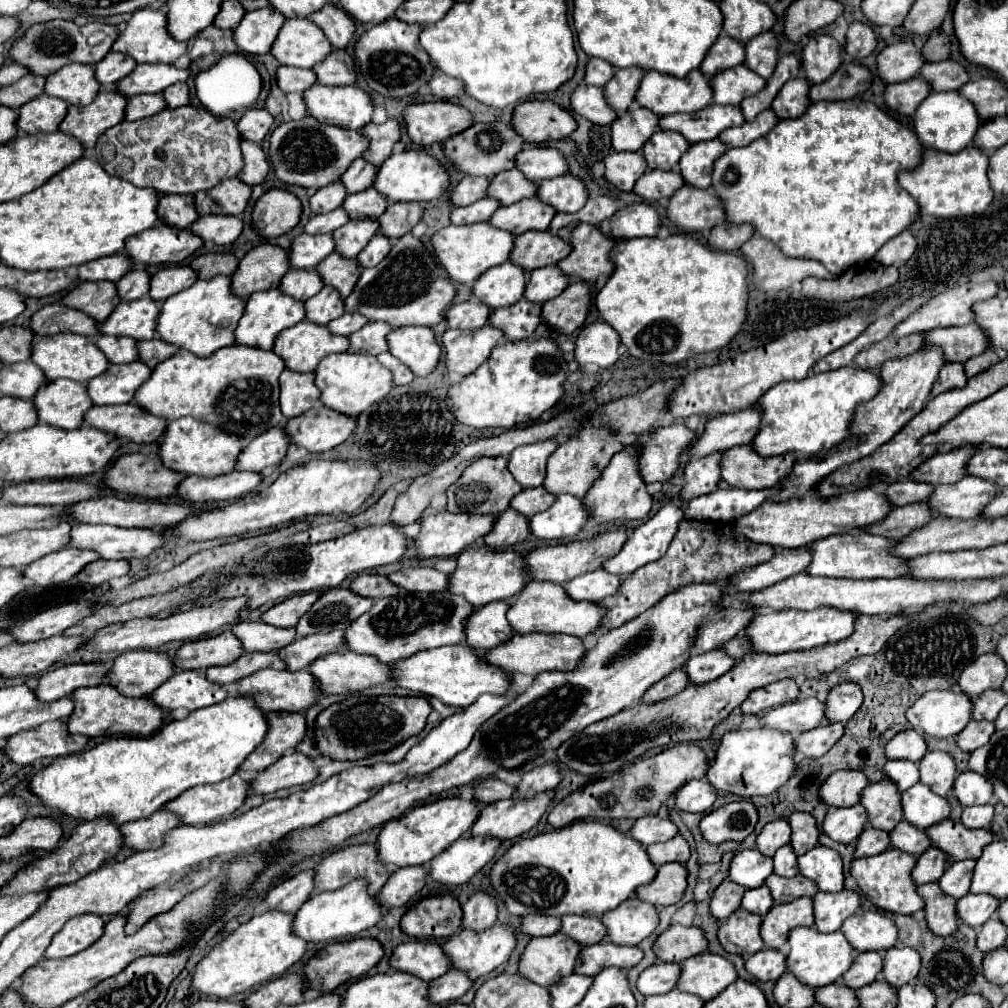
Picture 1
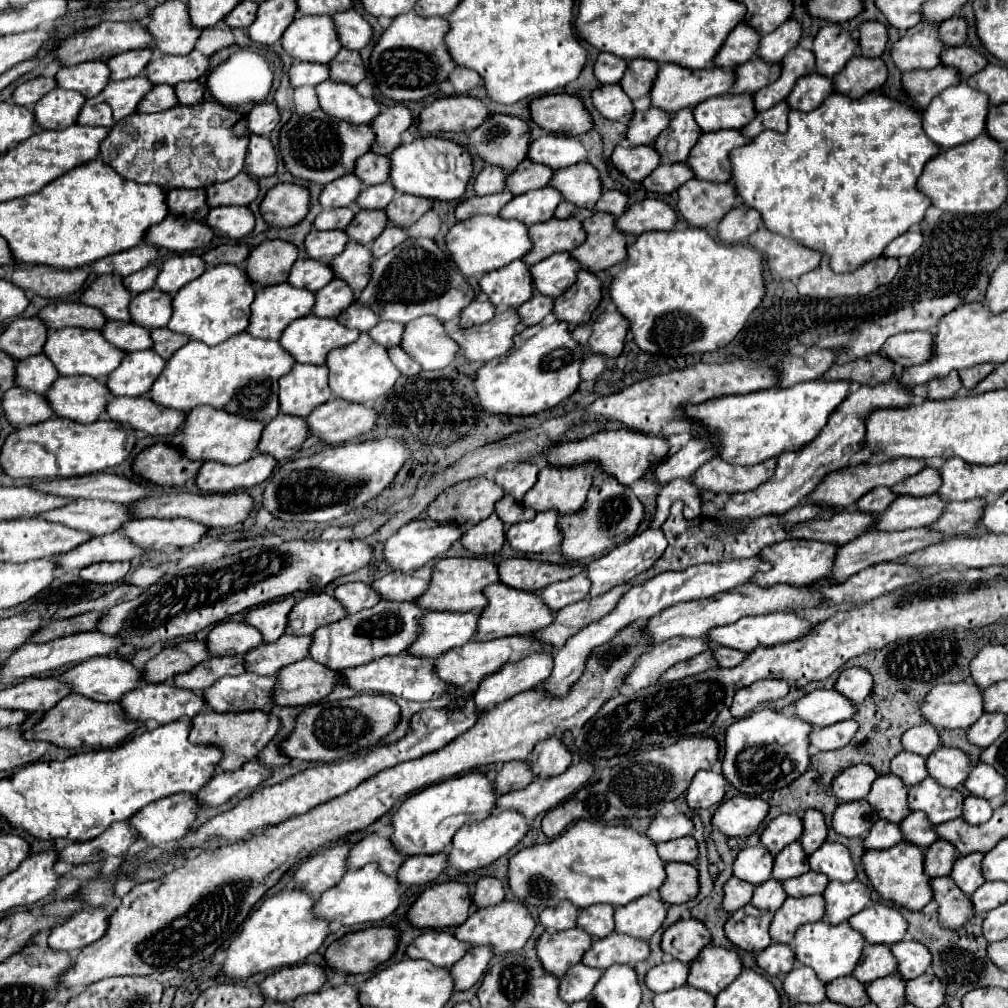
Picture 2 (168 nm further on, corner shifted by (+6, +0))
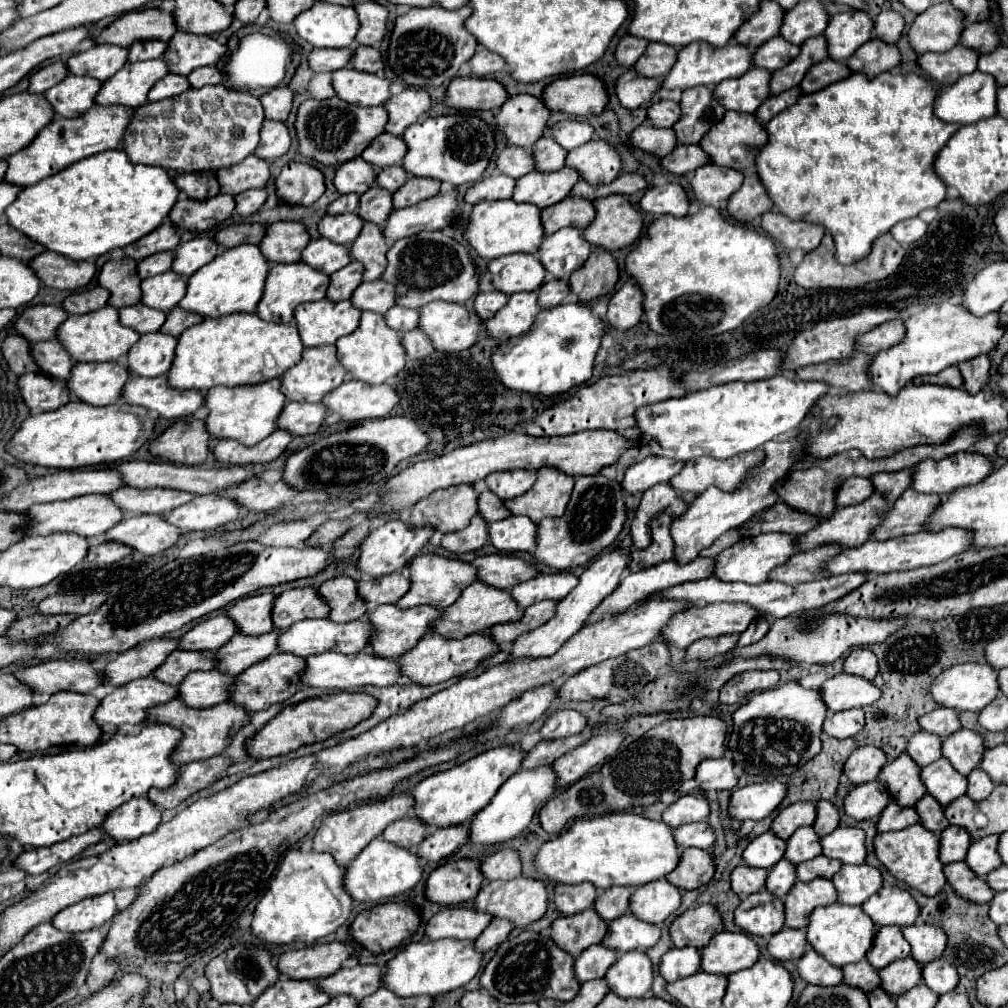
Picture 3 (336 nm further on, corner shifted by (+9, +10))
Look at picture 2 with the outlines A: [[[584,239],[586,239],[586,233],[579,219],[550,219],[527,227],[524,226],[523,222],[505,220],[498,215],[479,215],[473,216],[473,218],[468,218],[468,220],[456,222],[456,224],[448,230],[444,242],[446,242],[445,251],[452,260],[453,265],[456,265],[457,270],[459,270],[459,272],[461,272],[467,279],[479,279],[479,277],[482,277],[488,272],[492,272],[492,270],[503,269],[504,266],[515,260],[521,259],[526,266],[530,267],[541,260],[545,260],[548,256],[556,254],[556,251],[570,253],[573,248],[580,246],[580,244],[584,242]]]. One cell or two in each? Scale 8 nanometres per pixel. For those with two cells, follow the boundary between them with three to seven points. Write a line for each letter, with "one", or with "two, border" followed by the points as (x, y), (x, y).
A: two, border (528, 227), (527, 234), (531, 246), (520, 258)

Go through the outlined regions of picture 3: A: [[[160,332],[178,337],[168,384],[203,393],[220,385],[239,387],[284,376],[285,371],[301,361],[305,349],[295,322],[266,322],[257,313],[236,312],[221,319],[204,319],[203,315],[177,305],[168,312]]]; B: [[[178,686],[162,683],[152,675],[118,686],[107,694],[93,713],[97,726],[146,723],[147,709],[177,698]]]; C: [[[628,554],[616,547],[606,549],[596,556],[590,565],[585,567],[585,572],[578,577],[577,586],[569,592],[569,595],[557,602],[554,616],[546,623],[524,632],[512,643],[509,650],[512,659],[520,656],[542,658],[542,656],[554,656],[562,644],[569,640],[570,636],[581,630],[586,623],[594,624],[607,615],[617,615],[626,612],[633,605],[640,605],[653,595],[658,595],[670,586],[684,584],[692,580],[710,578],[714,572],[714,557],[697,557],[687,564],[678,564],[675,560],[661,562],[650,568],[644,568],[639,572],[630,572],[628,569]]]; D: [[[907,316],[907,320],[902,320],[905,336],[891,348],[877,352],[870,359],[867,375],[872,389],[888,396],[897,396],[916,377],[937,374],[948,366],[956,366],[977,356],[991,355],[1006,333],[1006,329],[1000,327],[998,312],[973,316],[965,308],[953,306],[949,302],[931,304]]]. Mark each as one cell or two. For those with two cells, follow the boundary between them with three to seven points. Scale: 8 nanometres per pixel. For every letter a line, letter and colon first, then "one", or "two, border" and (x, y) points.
A: two, border (204, 319), (195, 325), (187, 327), (177, 336)
B: one
C: two, border (627, 571), (619, 585), (588, 617), (588, 622)
D: one

